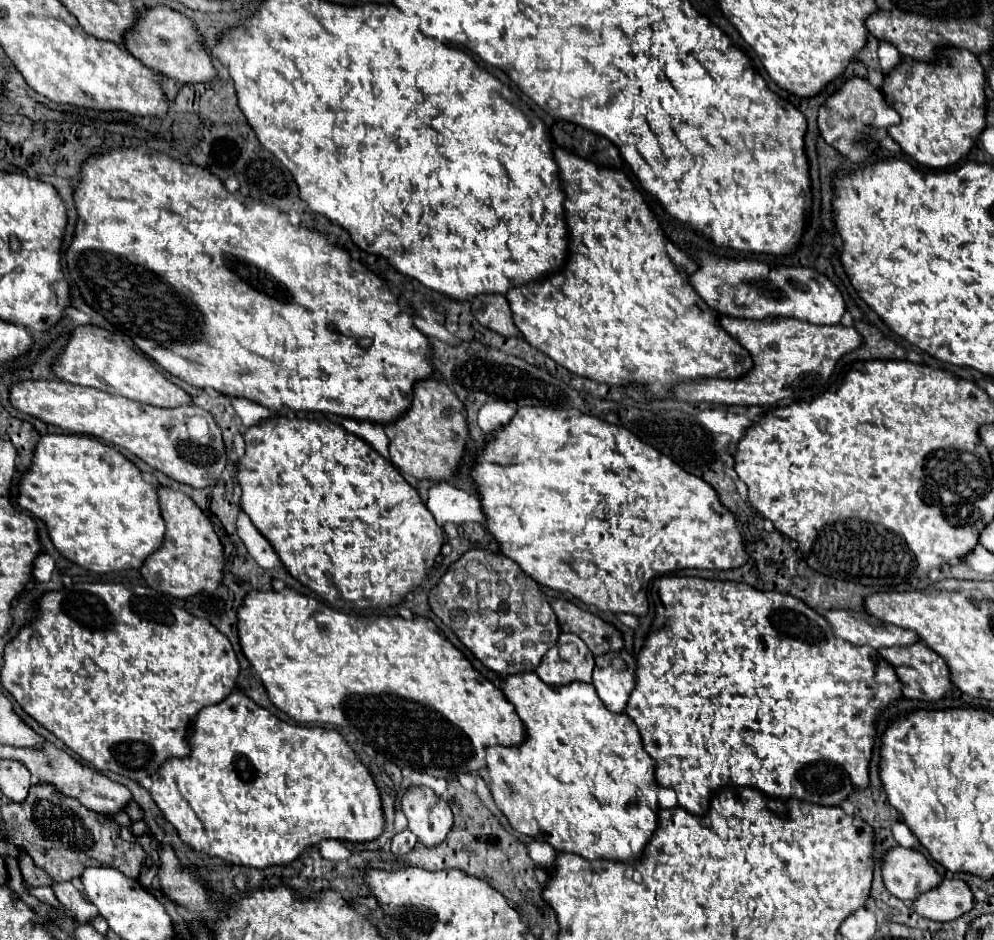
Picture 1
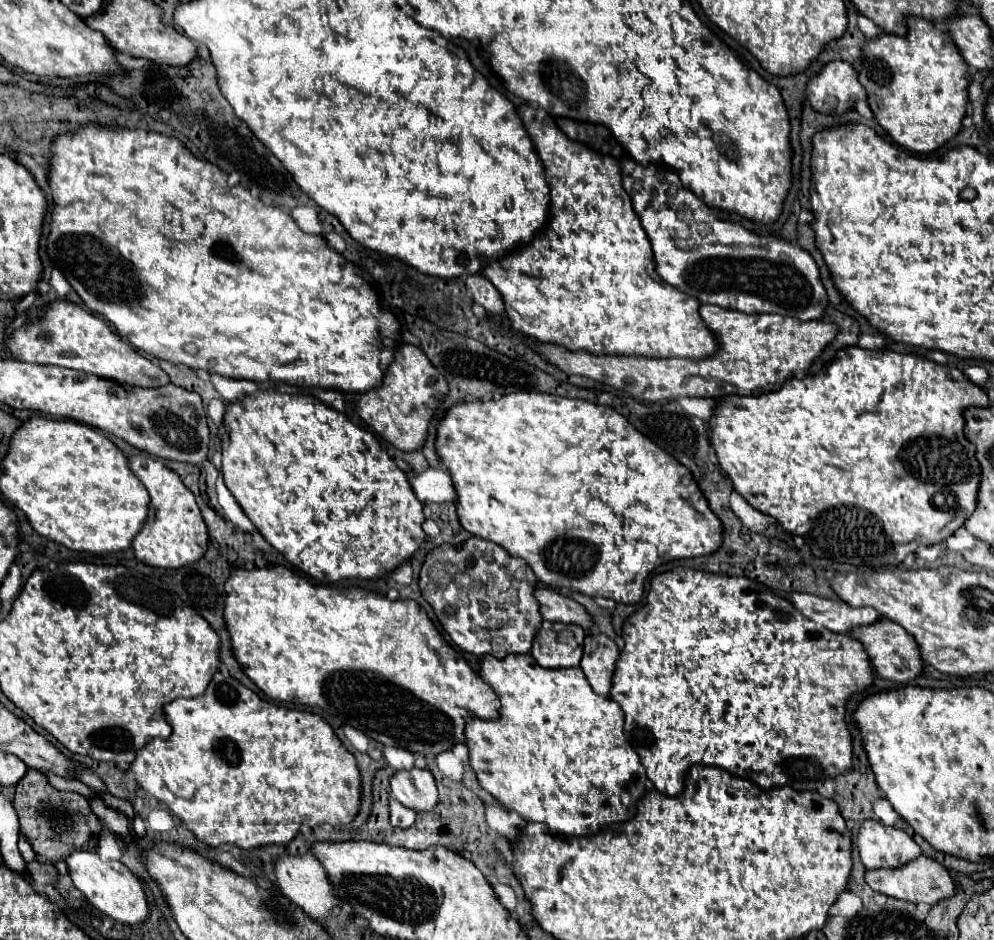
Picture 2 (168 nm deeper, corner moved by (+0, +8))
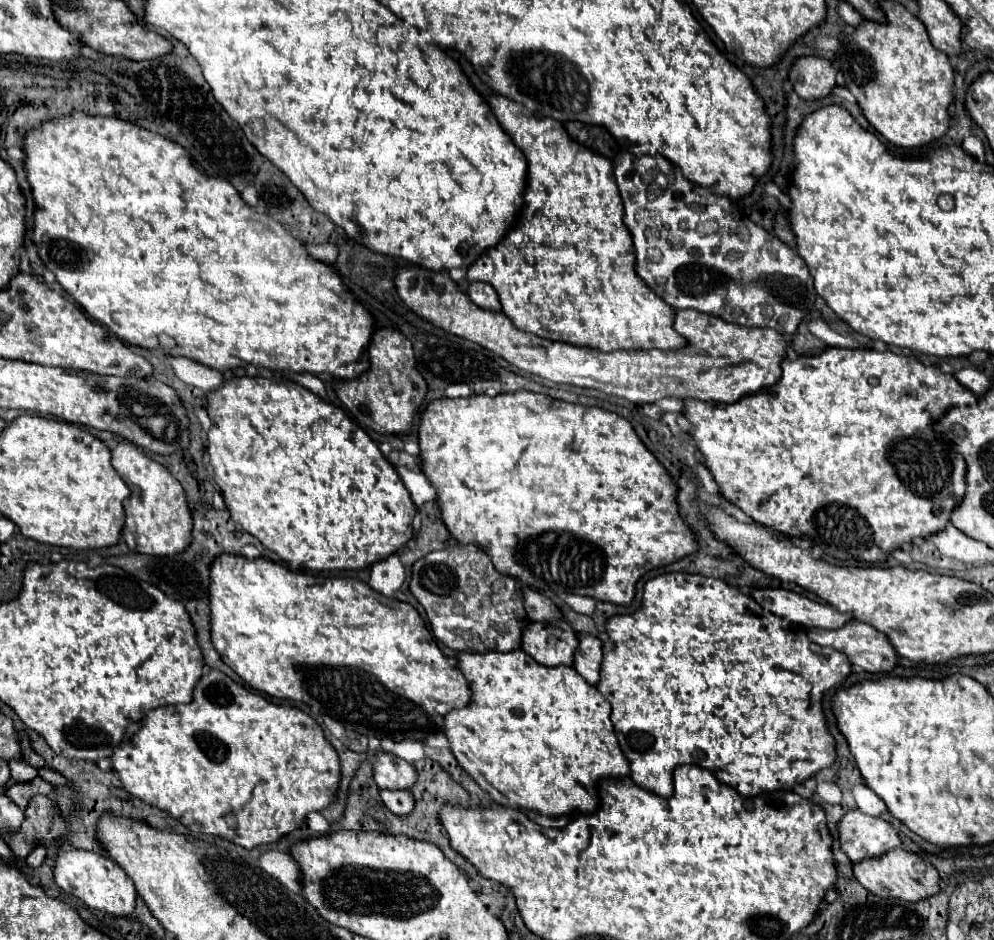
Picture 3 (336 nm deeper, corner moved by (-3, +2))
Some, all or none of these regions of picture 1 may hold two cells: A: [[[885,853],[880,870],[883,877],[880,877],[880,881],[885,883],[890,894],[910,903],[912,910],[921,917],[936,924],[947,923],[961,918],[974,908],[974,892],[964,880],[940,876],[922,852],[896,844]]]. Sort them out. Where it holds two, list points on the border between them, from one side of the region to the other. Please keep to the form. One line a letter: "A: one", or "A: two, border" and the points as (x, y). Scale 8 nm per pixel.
A: two, border (944, 879), (935, 887), (923, 892), (911, 904)

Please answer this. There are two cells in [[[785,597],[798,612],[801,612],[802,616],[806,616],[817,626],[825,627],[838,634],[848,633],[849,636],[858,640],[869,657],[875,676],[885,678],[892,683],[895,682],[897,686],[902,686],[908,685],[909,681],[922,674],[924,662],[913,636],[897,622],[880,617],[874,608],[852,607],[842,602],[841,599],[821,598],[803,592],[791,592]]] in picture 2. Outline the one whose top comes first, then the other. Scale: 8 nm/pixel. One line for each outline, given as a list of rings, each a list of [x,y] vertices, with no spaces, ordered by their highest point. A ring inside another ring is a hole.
[[[791,592],[785,597],[802,616],[838,634],[849,633],[855,627],[874,624],[880,619],[874,608],[852,607],[841,599],[821,598],[803,592]]]
[[[880,617],[874,624],[855,627],[848,633],[849,636],[858,640],[863,650],[869,657],[875,676],[885,678],[897,686],[908,685],[909,681],[922,674],[924,668],[923,659],[919,652],[917,642],[905,629],[887,618]]]

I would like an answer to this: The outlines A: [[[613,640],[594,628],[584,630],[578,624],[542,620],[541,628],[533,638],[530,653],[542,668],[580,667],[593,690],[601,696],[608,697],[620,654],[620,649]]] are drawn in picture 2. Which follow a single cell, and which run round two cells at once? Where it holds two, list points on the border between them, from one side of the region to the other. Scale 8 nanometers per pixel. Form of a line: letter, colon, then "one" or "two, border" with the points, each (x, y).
A: two, border (587, 630), (583, 639), (579, 666)

